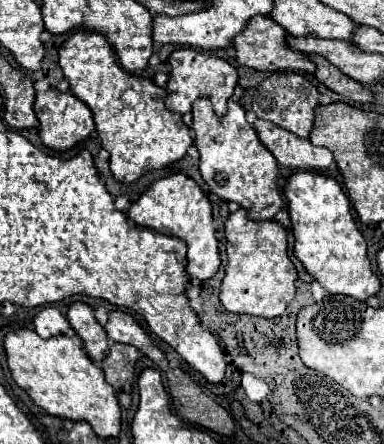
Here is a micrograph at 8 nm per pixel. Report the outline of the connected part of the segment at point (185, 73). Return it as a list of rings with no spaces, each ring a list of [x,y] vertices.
[[[177,49],[171,53],[169,63],[173,67],[169,81],[167,81],[167,97],[165,97],[169,111],[175,111],[179,115],[191,113],[193,101],[199,97],[205,97],[213,103],[213,109],[217,115],[227,113],[227,101],[233,95],[233,89],[235,89],[237,77],[239,77],[237,69],[231,63],[227,63],[211,53],[199,51],[199,49]]]

